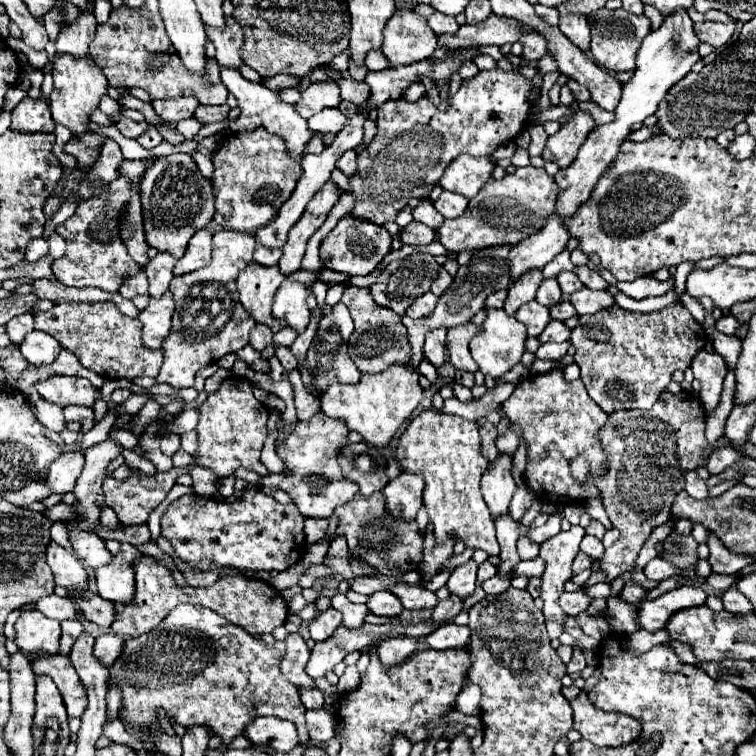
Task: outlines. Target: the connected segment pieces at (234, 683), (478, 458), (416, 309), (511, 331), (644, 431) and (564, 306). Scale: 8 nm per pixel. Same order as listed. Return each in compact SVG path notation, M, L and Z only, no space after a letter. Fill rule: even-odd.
M177 605L163 623L153 629L149 635L133 637L125 641L125 649L115 665L109 667L109 677L121 687L123 693L123 719L139 729L139 727L161 727L157 709L165 709L167 719L181 727L205 725L211 727L223 745L229 745L237 735L245 735L249 721L255 721L263 715L275 715L281 719L289 719L297 725L299 744L309 741L306 727L306 709L299 699L299 689L289 683L279 671L279 663L285 655L285 643L277 641L275 645L265 645L263 641L245 633L245 629L225 621L211 609L201 605Z
M429 407L421 411L405 429L405 433L399 439L397 447L397 461L401 465L409 465L409 473L419 473L423 475L425 481L425 491L423 491L423 501L427 509L429 523L433 529L433 537L443 543L445 539L453 541L463 541L465 547L471 549L483 549L489 555L499 555L499 545L495 537L495 525L493 517L481 497L481 477L485 469L489 469L489 459L481 453L481 435L479 429L473 421L465 421L463 417L457 415L447 415L437 411L435 407Z
M429 291L429 293L417 297L417 299L411 303L411 307L407 309L405 315L407 315L407 317L413 317L413 319L429 317L429 313L433 313L433 309L435 309L435 303L437 303L437 297Z
M489 309L487 319L483 323L483 331L477 337L473 337L469 349L475 363L479 365L479 371L483 375L491 375L493 379L499 379L521 361L521 355L525 353L525 339L527 339L525 325L521 325L515 317L509 317L503 309Z
M665 391L647 411L615 411L601 427L599 437L609 453L609 473L595 477L595 481L613 527L621 531L619 541L605 549L599 563L599 571L607 577L605 583L611 583L621 573L635 571L635 559L651 531L669 521L671 503L685 487L685 473L697 469L707 453L731 443L723 435L709 446L705 441L705 411L699 399L687 391L677 395Z
M561 301L559 305L551 307L551 319L559 319L559 321L567 321L569 317L575 315L575 309L569 301Z

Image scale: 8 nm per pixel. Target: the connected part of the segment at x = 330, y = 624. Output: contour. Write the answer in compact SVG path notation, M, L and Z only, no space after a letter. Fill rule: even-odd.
M329 609L329 611L319 613L319 615L311 621L309 633L311 633L313 641L325 641L325 639L329 639L329 637L335 633L335 629L337 629L339 625L343 625L341 613L335 611L335 609Z

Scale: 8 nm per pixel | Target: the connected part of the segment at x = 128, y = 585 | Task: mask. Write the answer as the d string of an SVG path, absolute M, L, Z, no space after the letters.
M121 543L121 551L115 555L111 565L105 565L95 571L97 593L103 599L113 603L129 603L135 593L135 577L133 577L133 561L141 557L141 551L131 543Z

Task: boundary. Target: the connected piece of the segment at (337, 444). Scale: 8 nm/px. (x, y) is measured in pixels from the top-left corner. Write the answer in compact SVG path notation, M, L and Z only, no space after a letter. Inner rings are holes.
M317 413L309 421L299 421L295 431L289 435L289 439L285 443L277 443L277 453L285 461L285 469L291 471L291 475L287 475L285 481L281 483L281 489L291 495L293 503L299 507L303 517L325 517L327 519L335 511L337 505L345 505L359 491L357 483L353 483L353 481L349 481L349 479L345 479L341 475L337 459L329 451L329 449L341 449L347 443L347 433L349 433L349 429L347 429L347 425L341 419L331 419L331 417L323 415L323 413Z

